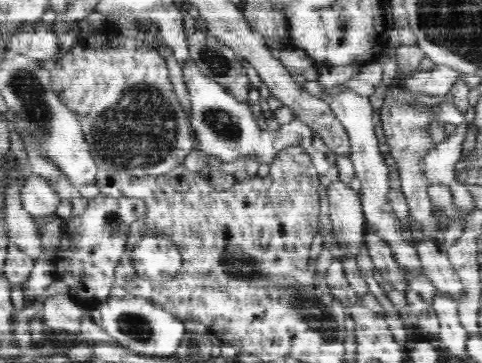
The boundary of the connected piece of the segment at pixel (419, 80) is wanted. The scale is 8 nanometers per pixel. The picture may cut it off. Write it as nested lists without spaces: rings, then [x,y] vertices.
[[[435,65],[431,71],[415,71],[409,77],[400,77],[406,90],[426,93],[428,96],[445,96],[461,75],[446,65]]]

